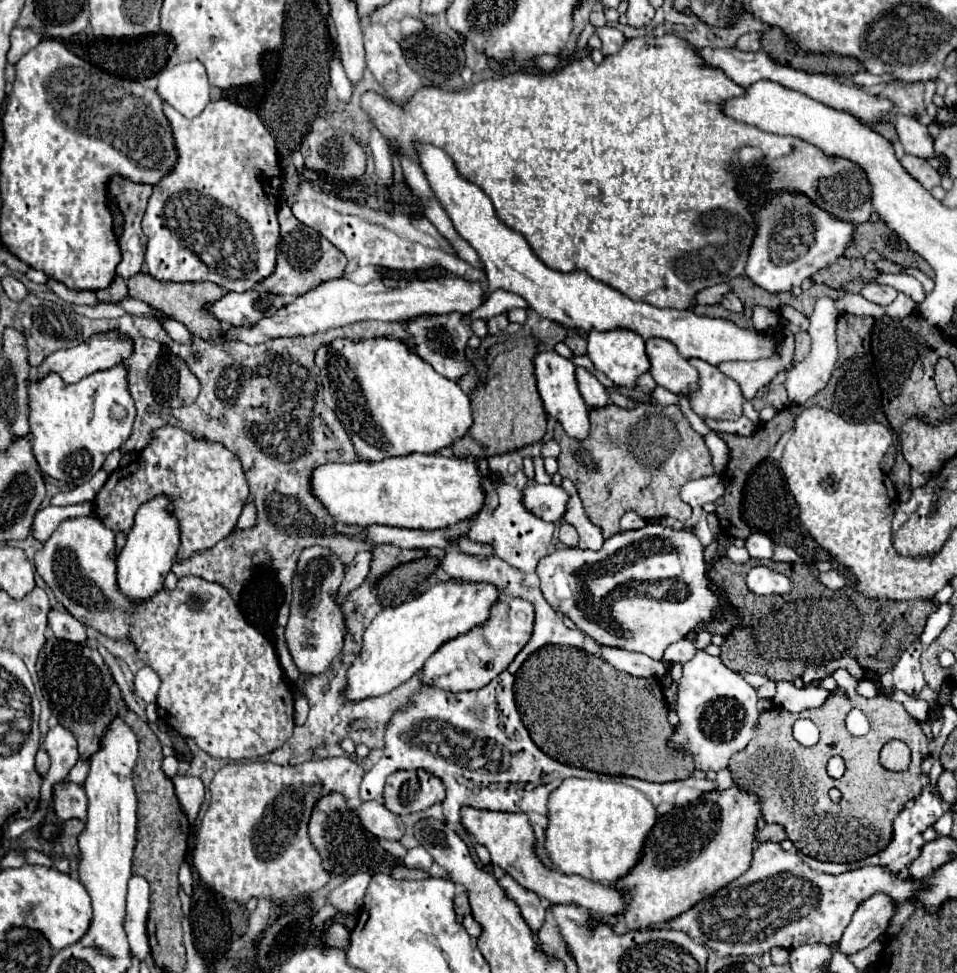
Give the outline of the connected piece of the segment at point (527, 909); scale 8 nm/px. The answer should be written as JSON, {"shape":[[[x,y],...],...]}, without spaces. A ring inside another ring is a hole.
{"shape":[[[504,875],[502,879],[498,879],[498,885],[504,889],[506,897],[512,899],[512,901],[518,905],[524,921],[528,923],[528,927],[530,927],[532,933],[536,935],[538,929],[540,929],[542,923],[544,923],[548,903],[542,901],[536,893],[522,889],[510,875]]]}

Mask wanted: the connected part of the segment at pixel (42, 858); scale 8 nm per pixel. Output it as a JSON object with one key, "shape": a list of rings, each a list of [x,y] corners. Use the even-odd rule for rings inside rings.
{"shape":[[[28,849],[28,851],[24,851],[24,855],[26,855],[26,861],[32,863],[32,865],[42,865],[42,867],[52,867],[54,865],[54,861],[48,855],[44,855],[44,853]]]}

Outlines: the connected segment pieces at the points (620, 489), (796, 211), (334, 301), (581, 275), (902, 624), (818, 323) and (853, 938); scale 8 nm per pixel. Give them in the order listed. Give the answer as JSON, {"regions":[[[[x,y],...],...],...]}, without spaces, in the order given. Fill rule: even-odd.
{"regions":[[[[610,403],[604,409],[590,411],[590,421],[592,421],[592,433],[584,441],[572,441],[564,433],[564,429],[556,425],[554,439],[562,449],[558,455],[558,473],[562,477],[568,477],[576,485],[586,517],[596,527],[602,529],[604,539],[620,531],[620,517],[630,509],[644,519],[674,517],[678,521],[686,521],[692,509],[680,499],[680,487],[690,479],[714,475],[716,471],[712,465],[710,449],[706,447],[704,439],[690,427],[680,407],[678,405],[660,407],[656,403],[642,403],[634,409],[622,409]]],[[[778,193],[770,205],[752,211],[756,213],[758,233],[750,249],[746,275],[768,293],[786,293],[802,285],[802,281],[818,269],[834,263],[852,241],[854,225],[828,217],[828,213],[814,207],[808,197]]],[[[462,277],[454,279],[430,279],[430,281],[410,281],[406,287],[386,287],[382,281],[374,281],[368,285],[356,285],[350,279],[332,279],[316,289],[296,297],[290,305],[280,309],[276,317],[258,321],[252,329],[228,329],[224,339],[240,339],[244,343],[260,343],[274,337],[298,337],[298,335],[312,335],[316,331],[326,331],[332,327],[352,325],[364,319],[376,321],[406,321],[420,315],[446,315],[452,311],[458,313],[472,313],[486,301],[486,291],[480,281],[470,281]]],[[[414,141],[414,149],[418,153],[418,163],[426,173],[434,197],[444,207],[462,239],[466,239],[476,249],[484,265],[490,291],[512,291],[524,297],[540,317],[578,329],[580,333],[590,333],[592,329],[630,329],[646,341],[652,337],[662,337],[674,343],[684,359],[702,359],[710,365],[718,365],[722,361],[756,361],[774,355],[776,343],[772,335],[754,329],[740,329],[738,325],[724,319],[698,317],[692,311],[658,309],[644,301],[632,301],[610,285],[592,279],[584,271],[560,273],[546,267],[534,255],[524,235],[510,229],[496,217],[494,205],[488,195],[456,171],[454,161],[448,153],[420,141]]],[[[720,557],[714,561],[710,569],[710,579],[716,583],[718,591],[740,611],[744,629],[736,629],[726,637],[726,643],[722,645],[722,663],[732,671],[746,671],[746,673],[760,673],[774,681],[794,681],[798,679],[806,665],[810,663],[822,663],[840,659],[842,655],[852,655],[862,669],[876,671],[880,675],[894,669],[900,653],[912,645],[924,631],[926,619],[930,613],[938,609],[938,603],[932,599],[912,599],[912,601],[882,601],[882,599],[870,599],[864,597],[856,585],[846,585],[844,589],[830,591],[824,585],[820,585],[814,577],[812,565],[796,565],[796,563],[776,563],[770,559],[750,559],[748,563],[734,563],[728,557]],[[766,565],[776,573],[788,575],[792,581],[792,591],[786,595],[756,595],[746,587],[746,575],[752,567]]],[[[826,297],[820,299],[816,303],[816,309],[810,317],[810,327],[808,327],[808,335],[812,339],[812,351],[806,355],[804,361],[796,363],[790,371],[788,371],[788,379],[786,379],[786,389],[788,389],[788,399],[792,405],[804,405],[806,401],[810,401],[818,391],[822,391],[834,371],[834,363],[836,363],[836,319],[838,319],[838,309],[834,307],[834,301],[828,301]]],[[[876,895],[864,901],[864,905],[860,905],[860,909],[854,913],[844,935],[840,937],[838,949],[844,955],[854,955],[866,949],[886,931],[894,909],[896,907],[892,905],[892,901],[888,901],[888,897],[884,895]]]]}

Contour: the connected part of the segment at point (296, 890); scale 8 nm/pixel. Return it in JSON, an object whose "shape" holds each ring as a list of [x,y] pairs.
{"shape":[[[350,755],[308,761],[294,767],[282,767],[270,761],[246,761],[222,767],[210,783],[210,807],[198,829],[192,853],[192,861],[202,883],[242,905],[246,905],[250,897],[272,897],[276,901],[274,913],[280,911],[282,903],[322,889],[332,879],[332,873],[322,867],[318,851],[306,835],[310,811],[320,797],[332,791],[342,793],[346,799],[358,797],[358,783],[362,777],[362,765]]]}

